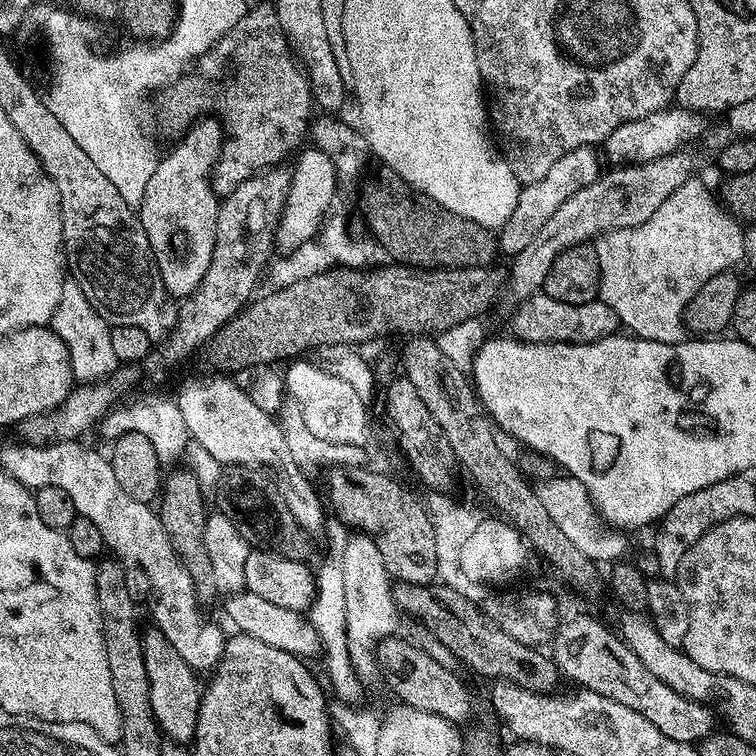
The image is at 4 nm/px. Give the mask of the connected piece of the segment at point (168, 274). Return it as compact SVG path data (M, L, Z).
M200 118L183 133L177 148L161 155L154 174L143 181L144 197L138 204L140 225L153 254L162 258L166 290L174 298L196 292L210 270L214 254L220 200L212 184L212 170L224 151L225 130L216 118Z

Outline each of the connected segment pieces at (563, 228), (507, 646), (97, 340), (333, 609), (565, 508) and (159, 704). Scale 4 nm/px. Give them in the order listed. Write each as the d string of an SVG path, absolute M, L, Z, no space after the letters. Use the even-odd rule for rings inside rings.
M688 150L671 152L657 160L651 160L645 164L629 164L616 166L613 172L605 171L590 186L582 190L572 192L550 218L546 218L546 226L522 250L517 256L511 257L512 272L507 273L506 287L503 289L503 299L508 299L512 306L521 304L523 300L537 295L543 289L546 278L552 269L552 263L567 248L573 248L575 244L586 244L595 241L605 232L613 232L615 228L633 228L646 222L693 175L692 156Z
M397 583L391 589L396 607L405 617L413 616L421 620L429 628L431 637L448 646L460 664L462 662L466 667L473 668L480 676L493 676L491 679L496 682L510 680L533 690L552 690L557 687L556 679L561 679L562 673L555 660L545 653L544 657L533 645L523 644L518 638L504 632L462 593L440 583Z
M72 280L65 281L63 296L56 307L56 313L52 315L50 326L66 342L73 377L81 383L93 383L105 379L106 374L117 371L114 334L111 325L108 326L105 318L96 310L97 305L89 298L85 289L81 285L78 286L72 283Z
M338 518L329 519L324 526L324 535L328 540L328 550L330 559L328 559L320 568L316 570L316 594L315 602L308 611L308 617L314 630L319 634L321 644L321 655L324 656L328 678L334 686L336 697L341 703L357 703L362 696L364 689L363 682L355 672L351 662L350 653L348 653L348 636L346 624L346 603L345 589L343 585L343 556L344 550L350 544L349 528L342 520Z
M567 474L559 475L536 488L538 498L542 498L542 506L546 506L546 514L550 514L550 518L554 518L554 526L558 526L558 530L562 530L562 534L566 538L570 538L570 542L574 542L574 546L578 546L578 550L582 550L583 554L595 562L619 561L623 557L620 555L623 554L624 547L628 544L627 538L623 536L625 533L621 529L607 524L600 517L600 512L589 498L586 486L582 486L582 482L578 482L578 478Z
M149 627L147 633L143 633L143 651L145 670L149 676L150 706L153 710L153 718L161 733L169 741L181 746L187 745L196 739L196 727L200 721L200 697L202 684L199 684L198 673L186 661L182 654L170 646L170 638L162 634L158 627ZM169 736L169 737L168 737ZM188 740L188 741L187 741Z

